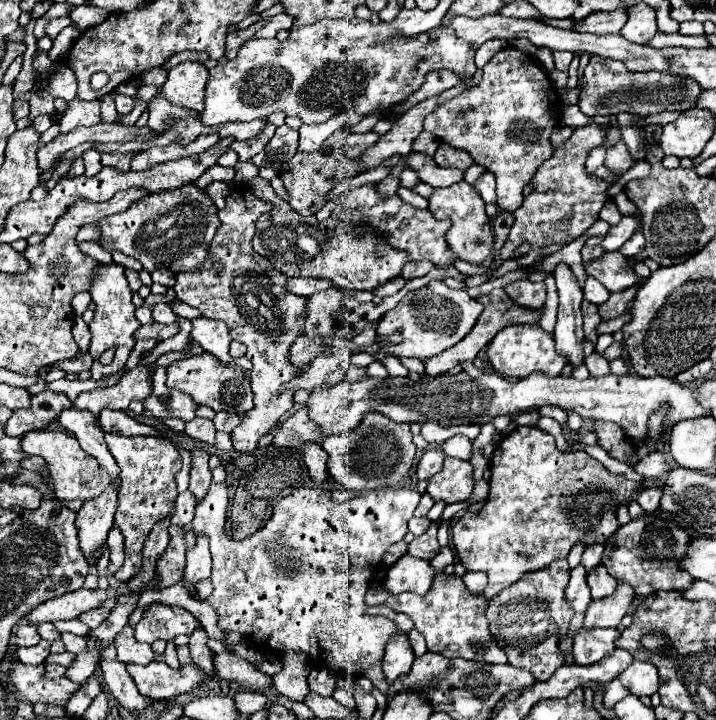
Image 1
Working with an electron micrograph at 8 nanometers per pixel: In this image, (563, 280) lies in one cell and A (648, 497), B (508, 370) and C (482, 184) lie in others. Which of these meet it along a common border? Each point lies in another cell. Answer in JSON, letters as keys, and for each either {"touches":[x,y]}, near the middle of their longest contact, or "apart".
{"A":"apart","B":{"touches":[557,351]},"C":"apart"}

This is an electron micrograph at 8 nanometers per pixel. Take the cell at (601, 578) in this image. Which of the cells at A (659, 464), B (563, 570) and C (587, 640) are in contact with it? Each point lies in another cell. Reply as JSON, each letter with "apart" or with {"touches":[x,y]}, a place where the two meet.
{"A":"apart","B":"apart","C":"apart"}

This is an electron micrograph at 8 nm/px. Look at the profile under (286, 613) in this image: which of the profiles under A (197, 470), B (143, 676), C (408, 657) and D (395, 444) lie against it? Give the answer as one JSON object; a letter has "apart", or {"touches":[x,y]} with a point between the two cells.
{"A":{"touches":[205,494]},"B":"apart","C":{"touches":[387,642]},"D":{"touches":[379,488]}}

